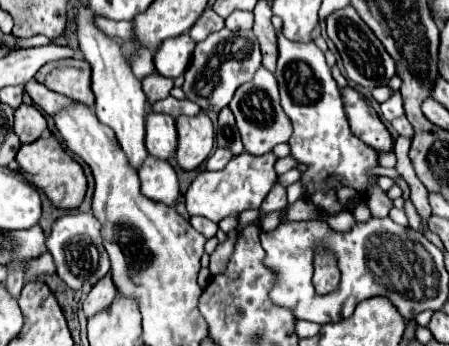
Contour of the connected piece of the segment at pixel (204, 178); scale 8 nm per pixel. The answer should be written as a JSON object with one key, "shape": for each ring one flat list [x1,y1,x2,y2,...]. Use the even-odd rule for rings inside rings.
{"shape":[[242,152,234,156,222,170,200,172,186,192,186,208,190,216,198,214,210,218,212,222,220,222,230,214,240,214,250,208,260,208,260,204,264,202,266,194,270,192,272,184,278,178,274,170,276,160,278,158,274,156,274,152,268,152,264,156,252,156,248,152]]}

